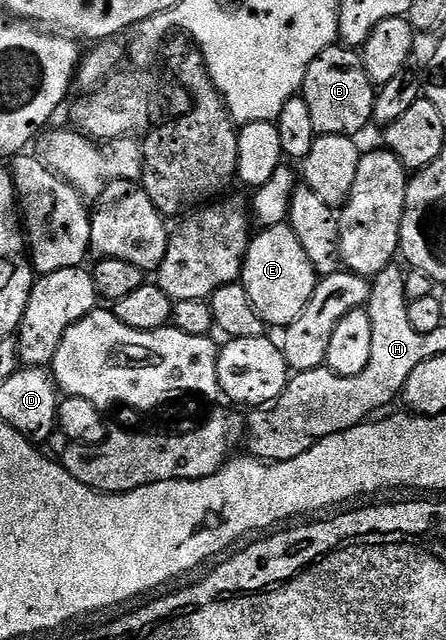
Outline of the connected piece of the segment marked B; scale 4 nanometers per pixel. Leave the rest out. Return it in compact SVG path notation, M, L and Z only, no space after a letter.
M341 43L330 45L308 67L304 75L301 97L308 103L315 134L344 135L357 138L358 132L374 119L374 94L376 86L371 81L362 62L361 52Z

